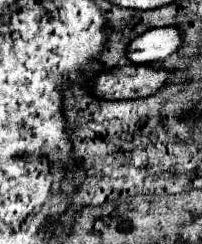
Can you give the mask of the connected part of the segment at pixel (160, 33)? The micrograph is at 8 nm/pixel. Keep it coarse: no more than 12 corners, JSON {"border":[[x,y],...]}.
{"border":[[179,27],[149,29],[127,45],[133,65],[157,63],[177,51]]}

